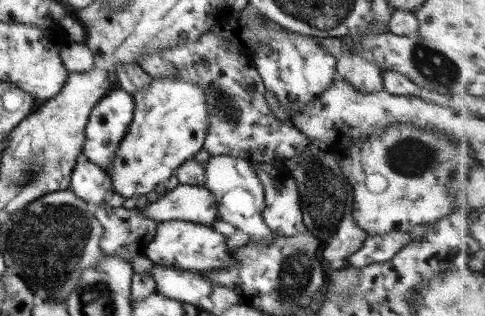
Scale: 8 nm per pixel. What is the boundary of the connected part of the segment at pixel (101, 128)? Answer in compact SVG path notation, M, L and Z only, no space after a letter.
M119 87L111 89L89 113L84 130L84 141L81 149L81 157L87 159L93 165L100 167L107 174L110 173L110 162L114 161L114 154L118 143L125 136L133 118L134 100L131 94Z

